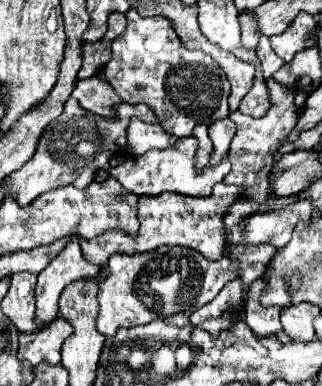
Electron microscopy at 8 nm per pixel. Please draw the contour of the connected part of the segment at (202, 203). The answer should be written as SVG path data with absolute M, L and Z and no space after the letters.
M218 183L212 193L208 197L188 197L188 195L180 195L180 193L162 193L158 197L140 197L138 199L138 221L140 221L140 231L136 239L130 239L126 233L122 231L108 231L106 235L100 235L92 241L84 241L82 243L82 251L86 255L88 261L96 263L96 265L104 265L114 253L144 253L144 251L154 251L162 245L180 245L180 247L190 247L194 251L200 251L204 257L208 259L220 259L224 255L224 229L222 229L222 217L226 215L228 207L234 203L234 199L238 199L238 195L242 193L242 187L234 187L234 185L224 185Z

